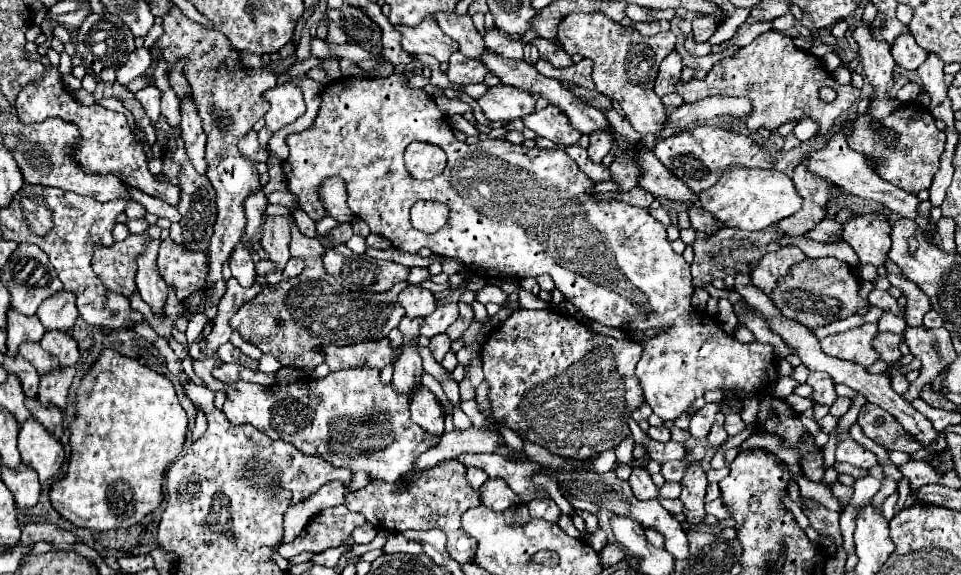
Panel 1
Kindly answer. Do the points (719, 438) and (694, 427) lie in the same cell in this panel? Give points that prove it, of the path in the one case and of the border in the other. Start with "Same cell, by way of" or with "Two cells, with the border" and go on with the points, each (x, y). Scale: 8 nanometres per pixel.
Two cells, with the border (706, 439), (706, 437), (709, 435), (711, 426), (715, 421), (716, 415), (720, 411), (723, 411)

